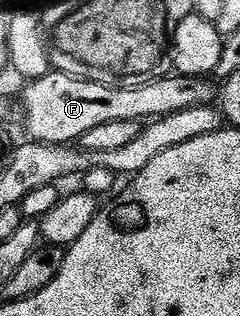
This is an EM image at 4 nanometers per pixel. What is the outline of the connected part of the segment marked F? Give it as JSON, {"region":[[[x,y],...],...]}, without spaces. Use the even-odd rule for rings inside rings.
{"region":[[[52,72],[44,78],[28,81],[23,90],[26,137],[32,142],[48,142],[51,146],[75,144],[82,139],[85,132],[99,127],[100,124],[109,124],[109,120],[142,123],[144,120],[158,120],[165,114],[181,112],[185,108],[209,106],[216,101],[217,86],[211,83],[210,77],[159,77],[143,80],[138,84],[106,86],[103,82],[90,82],[87,78],[74,78],[71,74]]]}

